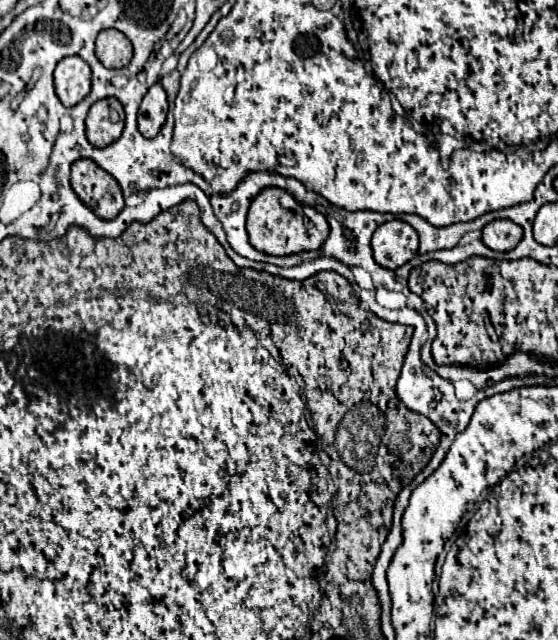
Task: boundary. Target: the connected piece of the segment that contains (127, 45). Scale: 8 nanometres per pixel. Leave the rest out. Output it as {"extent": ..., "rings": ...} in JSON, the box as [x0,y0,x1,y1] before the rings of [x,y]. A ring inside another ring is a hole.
{"extent":[96,29,132,69],"rings":[[[102,29],[96,37],[96,57],[108,69],[126,67],[132,59],[132,43],[118,29]]]}

